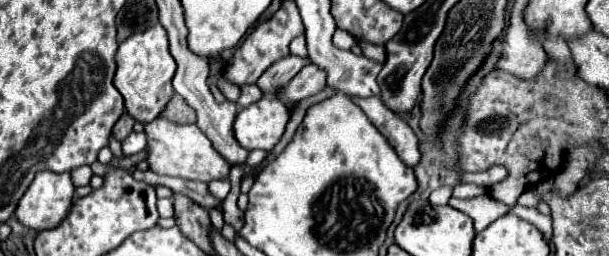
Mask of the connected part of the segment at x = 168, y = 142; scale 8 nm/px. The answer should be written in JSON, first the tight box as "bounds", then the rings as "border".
{"bounds":[144,117,230,183],"border":[[[156,117],[154,121],[144,125],[144,133],[148,137],[148,165],[154,173],[158,175],[170,175],[170,177],[182,177],[182,179],[192,179],[192,181],[202,181],[210,183],[214,179],[228,179],[230,165],[226,159],[210,145],[210,139],[190,123],[174,123],[166,117]]]}

